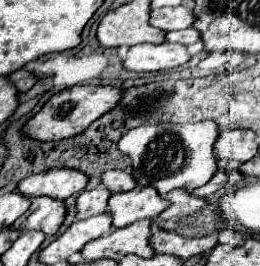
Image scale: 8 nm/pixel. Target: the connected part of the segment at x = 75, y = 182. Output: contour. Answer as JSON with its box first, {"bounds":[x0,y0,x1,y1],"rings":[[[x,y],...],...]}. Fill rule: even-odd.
{"bounds":[18,169,88,201],"rings":[[[48,169],[38,175],[30,175],[18,183],[18,193],[34,197],[52,197],[66,201],[70,195],[82,191],[88,183],[88,177],[76,169]]]}

